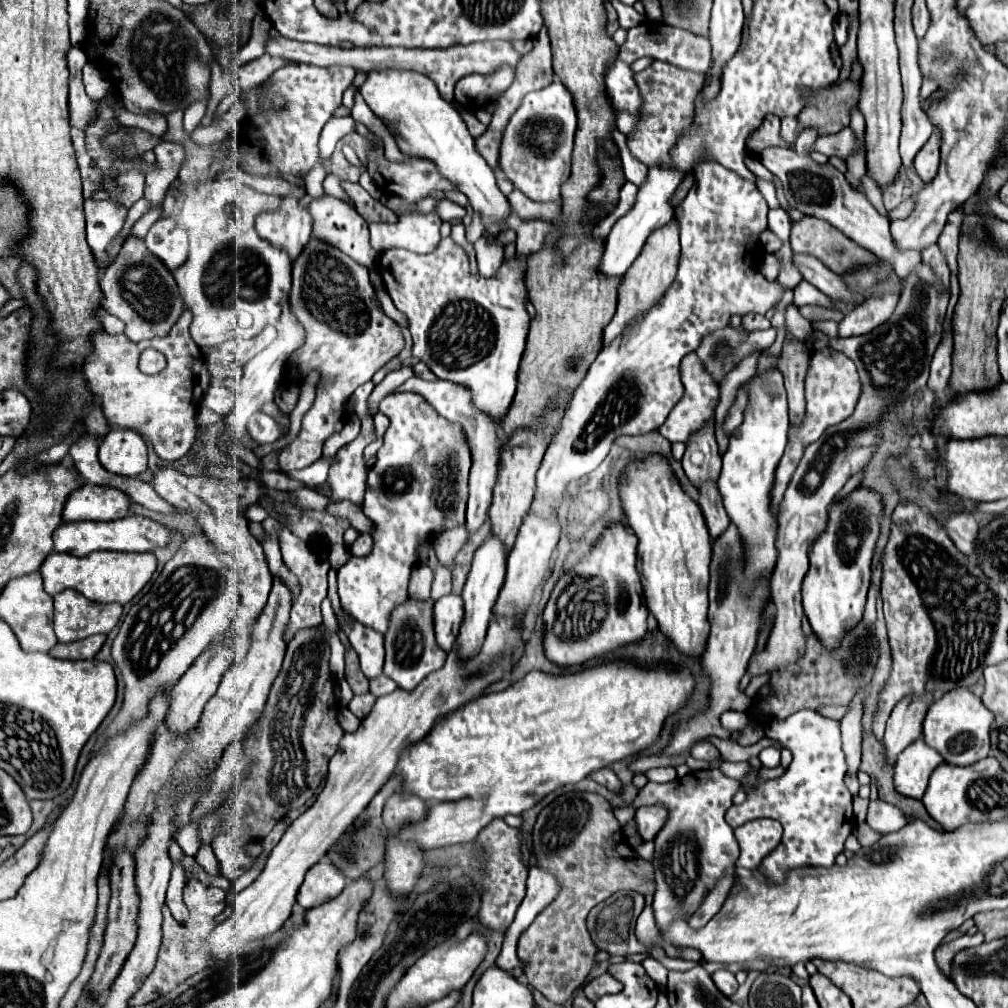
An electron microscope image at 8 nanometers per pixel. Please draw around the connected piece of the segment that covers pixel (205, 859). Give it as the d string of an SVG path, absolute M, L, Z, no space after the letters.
M204 845L202 851L198 851L198 855L196 855L196 863L202 865L202 867L204 867L208 873L212 873L212 875L218 875L218 873L220 873L218 861L216 861L216 857L214 857L210 845Z

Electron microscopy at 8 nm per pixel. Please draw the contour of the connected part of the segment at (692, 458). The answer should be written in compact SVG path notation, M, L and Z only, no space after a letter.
M714 421L708 423L700 433L696 433L686 443L686 453L682 457L682 467L692 481L692 485L700 485L708 479L718 479L722 459L718 455L718 443L714 437Z

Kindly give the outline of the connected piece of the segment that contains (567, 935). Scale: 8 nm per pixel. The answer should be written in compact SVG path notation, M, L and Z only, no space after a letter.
M566 793L554 799L548 807L544 807L536 819L536 825L532 829L532 857L536 867L548 871L558 879L560 891L556 899L544 907L538 917L532 921L532 925L520 935L518 939L518 957L524 961L524 973L532 987L536 987L546 999L552 999L552 1003L566 1003L572 993L584 983L586 975L590 973L596 955L596 947L588 935L586 929L586 915L588 911L614 895L616 891L640 891L642 895L654 895L654 867L650 861L642 859L630 845L622 839L622 827L618 819L612 815L612 805L596 795L596 793Z

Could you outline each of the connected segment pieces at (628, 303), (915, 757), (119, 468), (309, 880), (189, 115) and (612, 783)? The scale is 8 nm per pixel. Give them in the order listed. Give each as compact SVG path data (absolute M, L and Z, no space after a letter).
M674 219L672 223L664 225L664 229L656 229L656 233L652 233L652 237L648 237L644 249L640 251L640 255L636 257L632 267L622 275L622 281L618 285L618 309L616 309L616 315L610 321L610 325L604 329L604 337L602 337L604 343L618 337L618 333L622 333L624 327L628 325L628 321L632 321L636 315L640 315L656 305L656 301L664 295L664 291L676 277L678 257L680 257L678 221Z
M922 739L908 745L894 763L894 789L900 795L922 799L932 771L942 765L944 759L938 751L928 747Z
M128 429L110 431L98 449L102 467L114 475L136 477L148 469L146 441Z
M320 861L308 869L306 879L298 889L298 903L304 909L318 907L340 895L344 885L346 877L330 861Z
M196 103L196 105L190 105L190 109L184 113L184 131L190 135L202 121L206 113L206 103Z
M604 767L604 769L600 769L600 771L596 771L596 773L592 773L590 775L596 783L600 783L600 785L604 785L606 789L610 789L612 793L622 793L622 783L620 783L620 779L614 775L614 771L610 769L610 767Z

